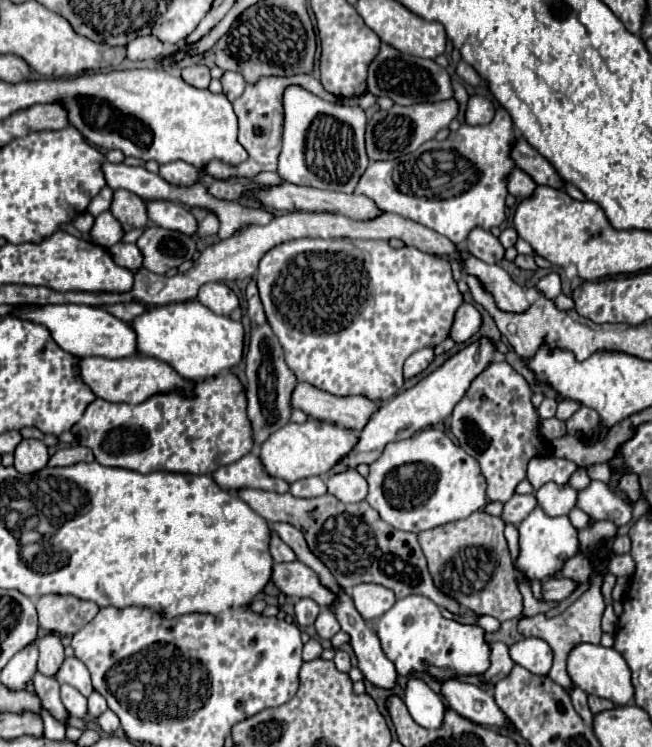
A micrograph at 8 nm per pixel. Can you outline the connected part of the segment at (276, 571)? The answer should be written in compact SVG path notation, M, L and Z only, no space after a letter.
M299 561L273 563L271 581L281 593L289 597L299 597L299 599L309 597L317 601L321 607L327 607L333 603L333 593L319 583L317 573Z

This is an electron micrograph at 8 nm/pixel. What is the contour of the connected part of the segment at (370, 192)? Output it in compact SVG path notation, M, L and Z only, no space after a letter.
M497 109L495 119L493 119L489 125L481 125L481 127L461 125L461 127L459 127L455 133L451 133L445 141L435 141L435 139L431 139L431 141L423 143L415 153L403 155L401 159L393 159L393 161L371 161L369 167L367 167L367 171L363 173L363 177L361 177L361 181L359 181L357 189L355 189L355 193L367 195L369 199L373 199L373 201L377 203L377 207L381 207L381 209L387 211L387 213L397 213L397 215L401 215L401 217L405 217L405 219L411 219L411 221L415 221L415 223L421 223L421 225L425 225L425 227L429 227L429 229L433 229L433 231L445 235L445 237L451 239L455 245L463 245L465 239L467 239L467 235L469 235L475 227L481 227L481 229L489 231L491 227L499 227L499 225L505 221L505 197L507 197L505 175L509 175L509 171L515 167L513 159L509 159L509 143L513 143L513 123L511 123L511 117L509 117L509 113L507 113L505 109Z

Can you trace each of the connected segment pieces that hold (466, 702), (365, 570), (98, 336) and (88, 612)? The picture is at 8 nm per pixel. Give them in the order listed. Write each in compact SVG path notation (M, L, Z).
M449 679L441 683L441 695L447 699L449 707L455 709L459 715L481 723L489 727L505 727L509 731L515 731L509 723L503 711L495 705L495 699L491 691L485 691L473 683Z
M241 489L237 495L255 513L265 517L267 523L289 523L301 529L309 549L329 567L345 591L359 583L377 583L391 589L397 599L407 595L423 595L429 597L437 607L443 607L453 615L461 615L461 605L435 587L425 555L417 543L417 535L389 527L367 501L345 505L329 493L315 499L301 499L293 497L291 493L281 495L259 489Z
M21 305L11 311L13 317L37 323L47 327L53 341L71 355L77 357L107 357L107 359L121 359L137 353L135 343L135 331L129 327L129 323L109 315L101 307L91 305Z
M45 595L37 599L39 627L53 635L75 635L81 627L85 627L95 615L99 607L91 601L81 601L73 595Z

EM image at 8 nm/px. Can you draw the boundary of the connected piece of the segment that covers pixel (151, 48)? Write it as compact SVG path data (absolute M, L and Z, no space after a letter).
M147 35L147 37L137 37L133 39L133 43L127 45L127 57L131 61L145 61L145 59L155 59L155 57L161 57L165 51L163 43L153 37L153 35Z

